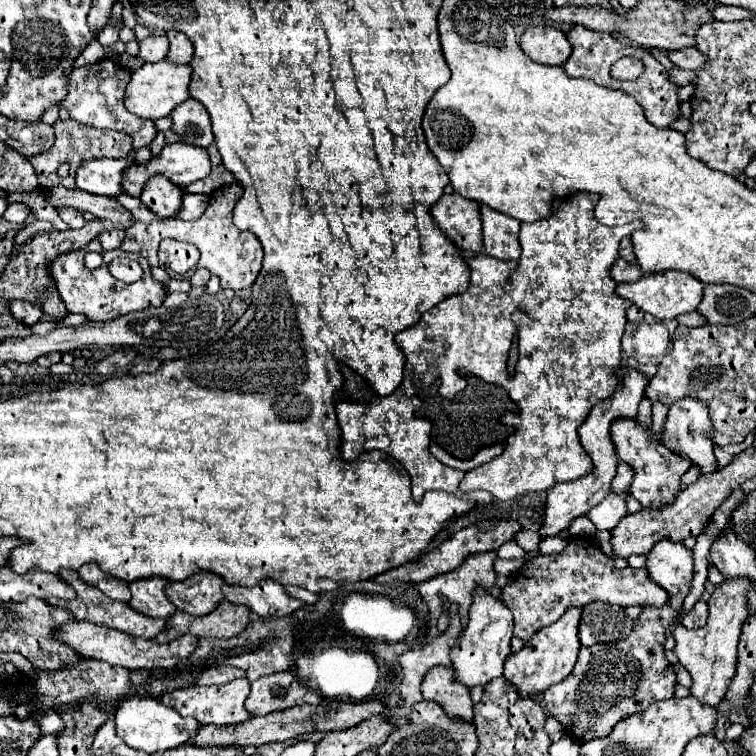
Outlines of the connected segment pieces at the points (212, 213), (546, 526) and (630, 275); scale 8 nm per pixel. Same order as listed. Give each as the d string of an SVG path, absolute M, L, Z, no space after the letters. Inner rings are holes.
M240 184L222 186L222 188L218 188L218 196L212 194L204 216L200 216L194 222L186 222L180 218L154 220L152 224L134 222L130 228L126 228L126 236L124 236L120 248L126 252L136 252L136 254L144 256L150 262L150 266L158 266L156 264L156 252L158 252L160 240L176 238L182 242L192 242L202 254L202 268L206 268L210 274L218 276L222 288L232 288L232 290L248 288L254 284L256 276L260 274L264 252L262 252L262 246L254 234L238 230L232 222L232 212L234 212L238 198L242 198L242 186Z
M622 366L618 370L618 376L620 376L620 386L616 388L616 392L606 398L606 400L600 400L592 412L588 414L588 420L578 428L578 434L580 434L580 442L584 446L584 450L588 452L588 456L592 458L594 462L594 470L578 480L570 480L570 482L558 482L554 488L548 490L548 500L546 500L546 508L544 508L544 516L540 520L540 536L542 538L548 538L548 536L558 536L560 532L568 530L572 520L576 520L578 516L584 516L586 512L590 512L598 502L602 502L608 492L610 492L610 484L612 484L612 478L616 474L616 464L618 464L618 456L614 452L614 444L610 440L610 424L616 420L616 418L634 418L636 412L638 412L638 404L642 400L642 394L644 394L644 388L648 386L648 380L638 372L638 370L632 370L632 368L626 368Z
M618 258L610 272L618 284L620 282L636 282L638 278L642 278L642 268L638 268L638 264L626 262L624 258Z

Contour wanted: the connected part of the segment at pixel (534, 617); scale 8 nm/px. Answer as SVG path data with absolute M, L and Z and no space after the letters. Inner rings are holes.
M572 538L560 554L536 556L528 560L524 568L512 576L512 582L502 588L500 598L514 614L514 636L522 638L524 642L530 640L530 636L542 626L556 622L570 606L586 606L602 600L622 608L662 608L670 602L670 594L662 586L654 584L654 580L650 582L646 568L634 570L628 566L618 570L594 540L584 538Z

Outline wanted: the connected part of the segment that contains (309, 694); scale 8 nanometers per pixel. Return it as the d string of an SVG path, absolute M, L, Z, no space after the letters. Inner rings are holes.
M292 672L262 676L252 682L252 692L246 698L246 710L262 716L276 710L286 710L300 704L320 704L322 696L302 686Z

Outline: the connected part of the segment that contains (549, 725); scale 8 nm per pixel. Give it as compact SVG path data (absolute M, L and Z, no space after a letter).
M548 716L546 718L546 732L548 732L548 736L552 738L552 742L558 742L562 736L564 736L564 726L562 726L562 722L560 720L556 720L554 716Z

